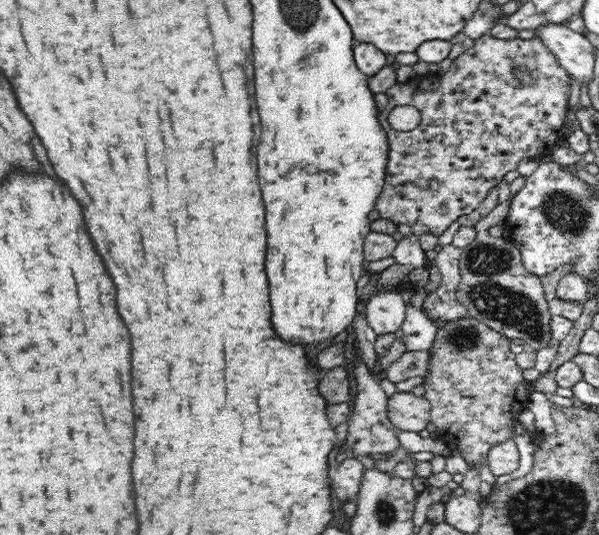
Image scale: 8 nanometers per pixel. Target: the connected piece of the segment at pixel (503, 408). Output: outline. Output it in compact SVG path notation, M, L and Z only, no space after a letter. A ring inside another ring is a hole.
M466 317L450 320L444 328L438 329L429 348L428 374L424 379L423 397L431 404L431 422L436 426L439 441L449 447L451 454L460 454L469 468L478 468L487 463L488 452L502 442L515 438L512 424L516 424L520 412L530 402L529 379L523 378L523 370L516 363L510 349L511 340L504 334L489 328L476 318Z

